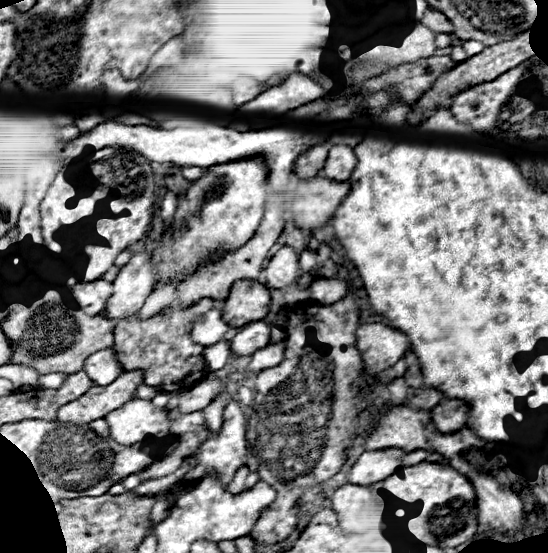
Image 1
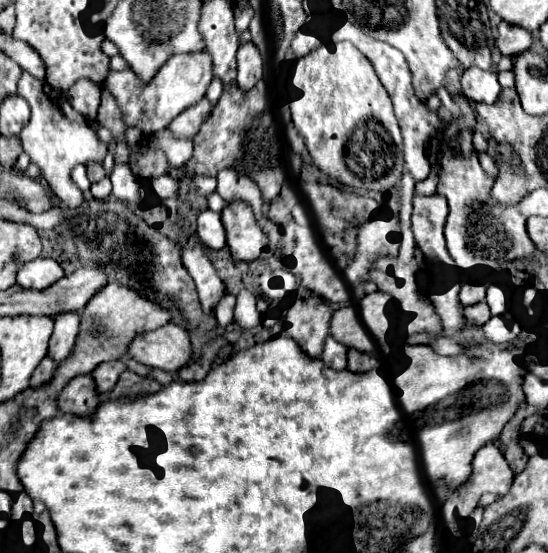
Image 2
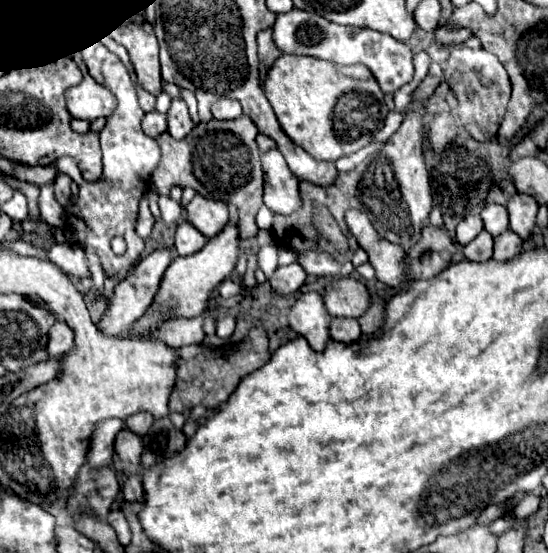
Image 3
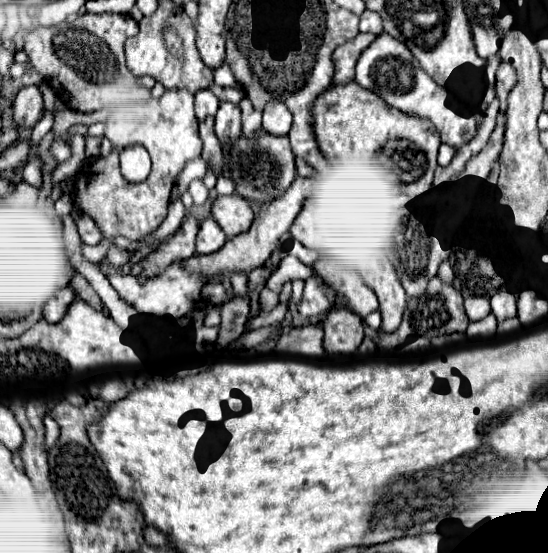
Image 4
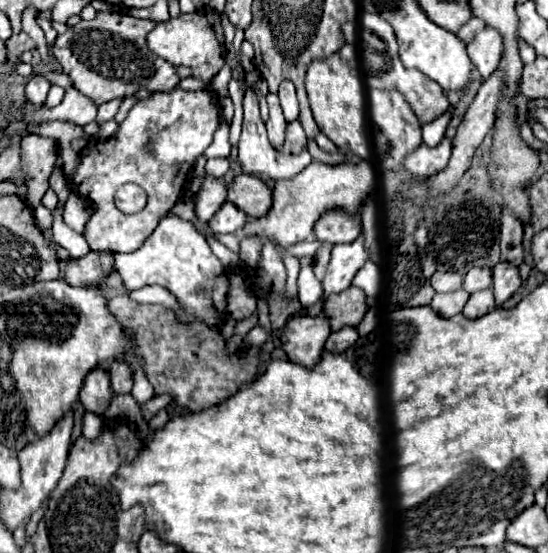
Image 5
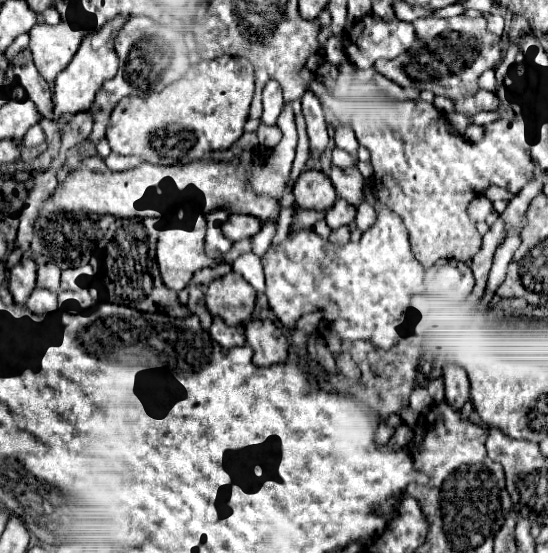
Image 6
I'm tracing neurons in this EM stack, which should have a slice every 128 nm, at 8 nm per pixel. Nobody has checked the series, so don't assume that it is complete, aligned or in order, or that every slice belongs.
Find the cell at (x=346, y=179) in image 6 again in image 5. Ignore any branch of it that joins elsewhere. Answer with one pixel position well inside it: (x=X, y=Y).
(x=214, y=191)

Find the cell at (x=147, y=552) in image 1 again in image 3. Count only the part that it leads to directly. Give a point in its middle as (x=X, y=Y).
(x=40, y=176)

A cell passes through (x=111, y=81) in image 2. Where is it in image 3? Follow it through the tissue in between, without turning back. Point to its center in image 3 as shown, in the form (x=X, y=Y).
(x=108, y=209)

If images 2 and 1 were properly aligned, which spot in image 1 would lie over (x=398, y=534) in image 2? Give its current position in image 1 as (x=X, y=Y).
(x=493, y=127)

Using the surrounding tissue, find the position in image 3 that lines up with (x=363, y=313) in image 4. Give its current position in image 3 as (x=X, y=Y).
(x=353, y=269)

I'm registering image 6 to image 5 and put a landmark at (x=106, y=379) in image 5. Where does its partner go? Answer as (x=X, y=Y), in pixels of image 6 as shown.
(x=451, y=385)

